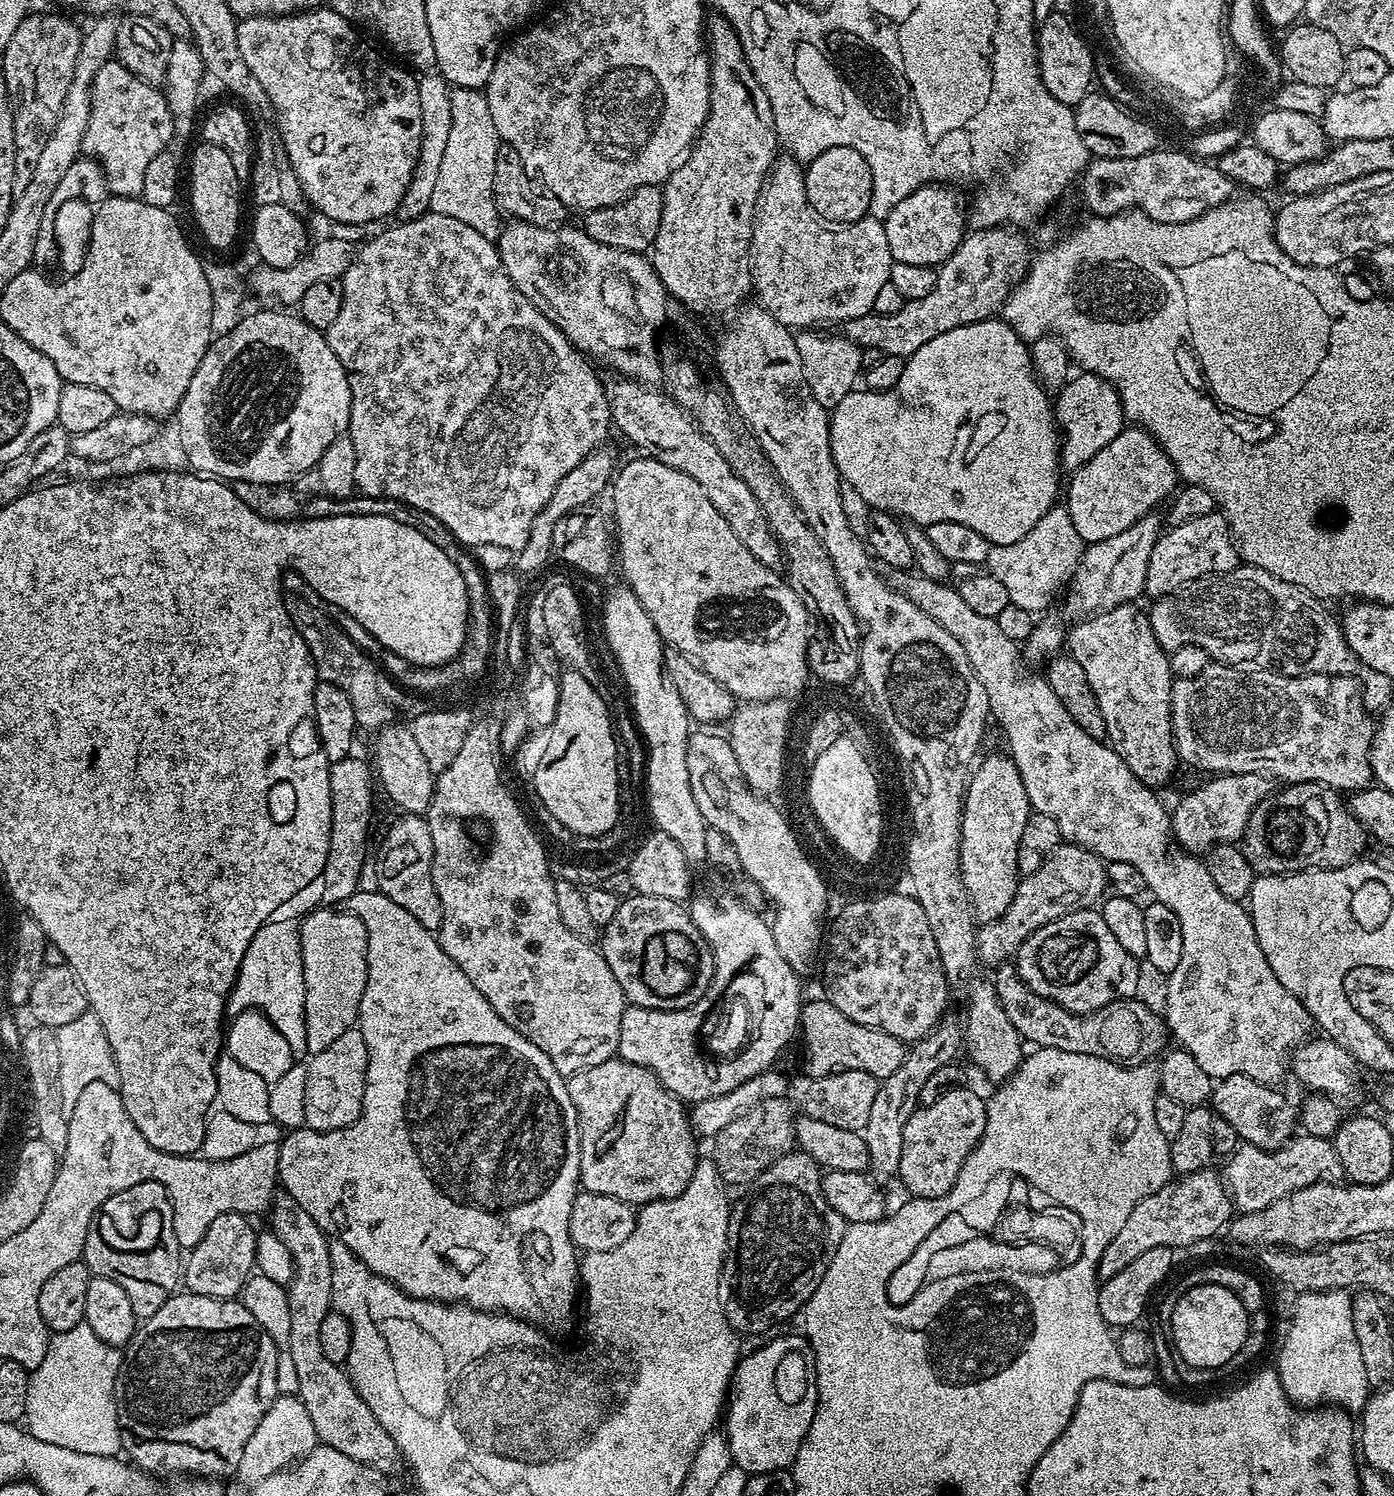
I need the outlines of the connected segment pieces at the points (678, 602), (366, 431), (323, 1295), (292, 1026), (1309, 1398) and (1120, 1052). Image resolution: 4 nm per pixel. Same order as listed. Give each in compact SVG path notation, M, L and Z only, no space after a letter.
M644 458L648 460L632 460L624 469L615 473L610 484L612 492L612 512L616 515L614 520L614 536L618 541L618 568L624 571L624 576L628 579L627 587L637 596L638 602L645 608L651 622L657 628L663 643L669 648L677 648L682 654L686 654L703 672L710 674L714 682L722 682L726 690L736 697L740 702L751 702L754 700L767 700L776 696L777 693L795 691L799 688L804 677L804 613L800 605L796 603L796 598L792 596L788 589L775 586L772 575L765 572L767 564L758 562L742 542L738 542L738 537L734 535L734 530L726 526L726 518L714 510L714 502L706 498L702 486L694 482L694 478L689 478L687 474L682 474L682 470L674 470L666 466L661 460L655 458Z
M427 211L413 220L396 222L393 228L378 233L361 248L359 245L352 263L344 271L340 286L342 310L338 310L338 318L334 318L332 325L326 329L326 335L330 350L334 350L338 362L342 362L352 395L346 434L354 442L354 450L358 454L357 489L365 496L401 500L428 516L438 518L438 522L446 525L465 546L504 546L513 554L519 553L520 548L526 546L526 538L530 538L534 518L544 509L546 502L550 502L554 486L558 486L558 482L562 482L562 478L566 478L566 474L570 474L570 470L586 458L586 454L607 441L604 439L608 436L608 428L610 432L612 415L604 385L600 378L596 378L597 369L512 285L500 265L497 245L472 226L446 214Z
M280 1194L271 1205L272 1228L278 1239L284 1243L287 1255L292 1261L292 1279L286 1285L290 1310L290 1338L287 1346L290 1357L294 1360L295 1373L298 1374L297 1393L306 1406L306 1414L310 1414L310 1422L314 1422L316 1439L325 1448L333 1448L346 1458L354 1458L380 1472L391 1474L396 1463L402 1457L394 1446L394 1440L374 1418L370 1406L357 1393L349 1380L347 1371L336 1364L331 1364L324 1357L324 1340L320 1337L320 1327L324 1324L328 1312L332 1308L332 1287L330 1286L330 1252L329 1237L324 1235L302 1210L302 1206L294 1203L291 1196Z
M276 919L268 921L259 928L250 940L246 954L240 963L246 974L236 975L235 989L228 995L227 1011L236 1014L241 1011L242 1006L248 1005L256 1009L265 1016L278 1030L279 1034L290 1044L290 1050L295 1054L308 1052L306 1040L306 1018L304 1017L304 984L301 958L300 926L297 919L278 921Z
M1343 1288L1299 1293L1288 1322L1288 1333L1280 1344L1280 1357L1274 1371L1289 1400L1297 1406L1325 1404L1345 1410L1363 1409L1370 1395L1370 1385L1362 1363L1362 1350L1358 1350L1358 1337L1354 1334L1352 1296Z
M1015 963L1001 964L995 969L994 973L996 973L994 983L998 1002L1002 1006L1002 1010L1006 1010L1006 1018L1010 1018L1010 1022L1014 1022L1014 1030L1018 1030L1021 1037L1027 1043L1029 1040L1032 1046L1036 1048L1057 1048L1058 1050L1066 1050L1070 1054L1086 1054L1094 1058L1115 1060L1118 1064L1131 1066L1149 1063L1169 1047L1170 1031L1163 1015L1159 1011L1152 1012L1151 1006L1143 1004L1140 998L1115 1000L1098 1010L1081 1014L1066 1010L1061 1004L1055 1004L1053 1000L1048 1000L1045 996L1034 994L1034 990L1027 988L1020 975L1016 973Z

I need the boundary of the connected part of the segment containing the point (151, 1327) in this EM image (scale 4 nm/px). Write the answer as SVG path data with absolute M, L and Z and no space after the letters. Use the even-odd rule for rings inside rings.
M187 1290L174 1294L165 1302L162 1310L158 1310L158 1314L147 1317L143 1321L142 1331L131 1341L128 1350L128 1356L126 1352L126 1380L128 1376L126 1391L132 1396L132 1408L136 1408L136 1416L140 1416L144 1424L148 1424L148 1428L140 1428L140 1432L148 1432L148 1436L168 1436L168 1440L188 1440L188 1444L200 1444L200 1448L212 1448L212 1452L220 1452L224 1460L242 1458L242 1450L246 1442L250 1442L250 1434L258 1430L258 1422L262 1422L262 1414L266 1414L268 1407L276 1401L278 1393L275 1379L278 1354L276 1344L271 1340L270 1334L264 1332L259 1322L239 1299L206 1298Z

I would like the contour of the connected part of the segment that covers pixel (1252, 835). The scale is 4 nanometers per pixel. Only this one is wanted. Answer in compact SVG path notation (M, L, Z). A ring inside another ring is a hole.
M1288 784L1268 793L1250 814L1242 837L1242 851L1256 874L1287 874L1321 868L1341 868L1353 863L1370 841L1364 825L1348 811L1337 789L1323 784Z

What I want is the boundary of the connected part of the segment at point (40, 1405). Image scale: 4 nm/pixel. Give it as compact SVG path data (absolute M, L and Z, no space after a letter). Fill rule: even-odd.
M88 1324L55 1333L49 1339L46 1358L31 1369L26 1394L26 1430L50 1446L66 1446L78 1454L116 1456L120 1448L120 1414L116 1379L122 1376L122 1356L102 1342Z

